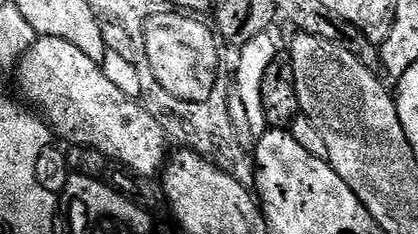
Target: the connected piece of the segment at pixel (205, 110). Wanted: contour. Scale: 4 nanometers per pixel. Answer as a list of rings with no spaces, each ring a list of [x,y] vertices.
[[[134,41],[133,56],[130,59],[137,73],[140,75],[140,91],[138,98],[143,107],[160,125],[164,134],[173,142],[178,141],[179,146],[194,150],[204,158],[211,159],[220,170],[235,178],[239,184],[246,188],[255,186],[255,162],[253,156],[243,151],[241,140],[234,133],[228,114],[227,80],[220,77],[214,87],[208,102],[190,102],[174,97],[166,91],[150,69],[146,50],[142,41]]]

